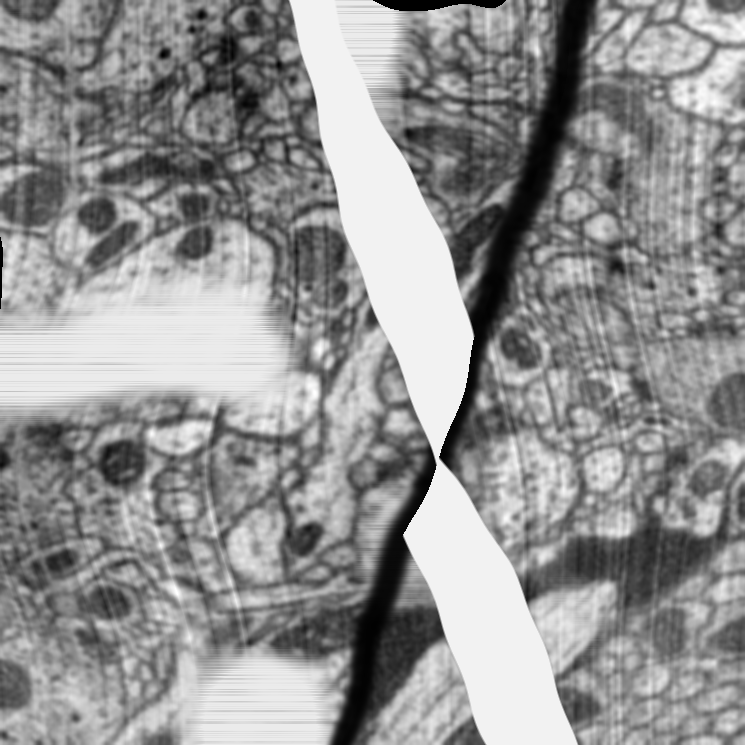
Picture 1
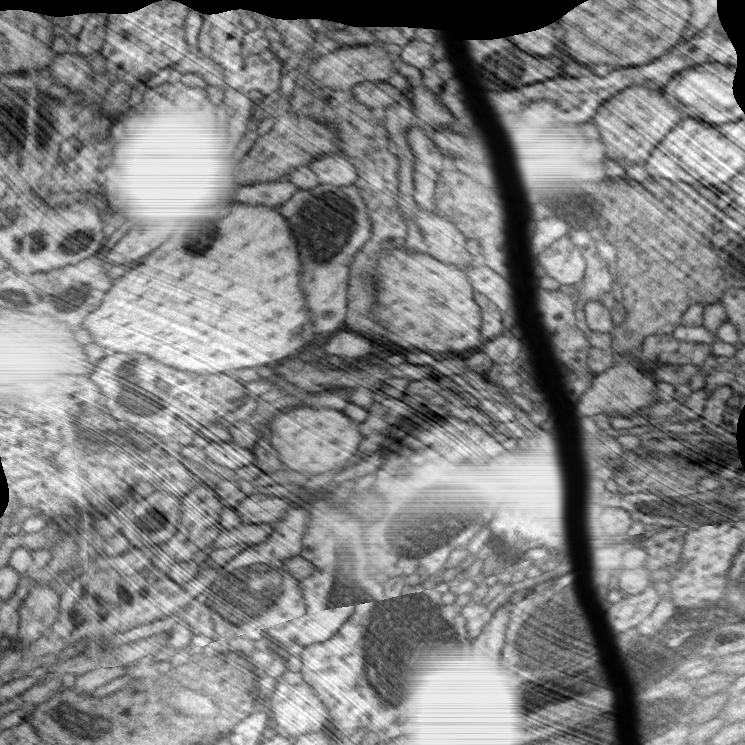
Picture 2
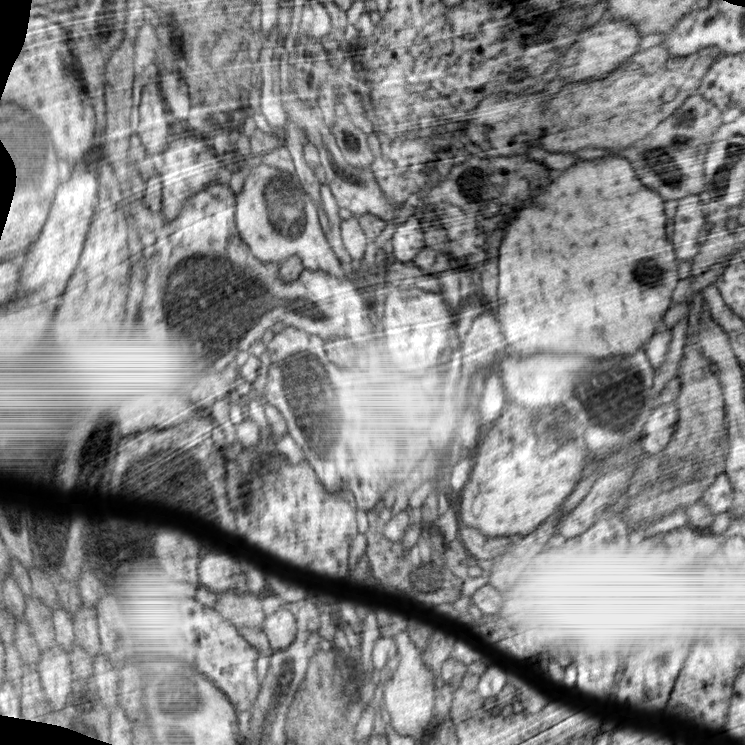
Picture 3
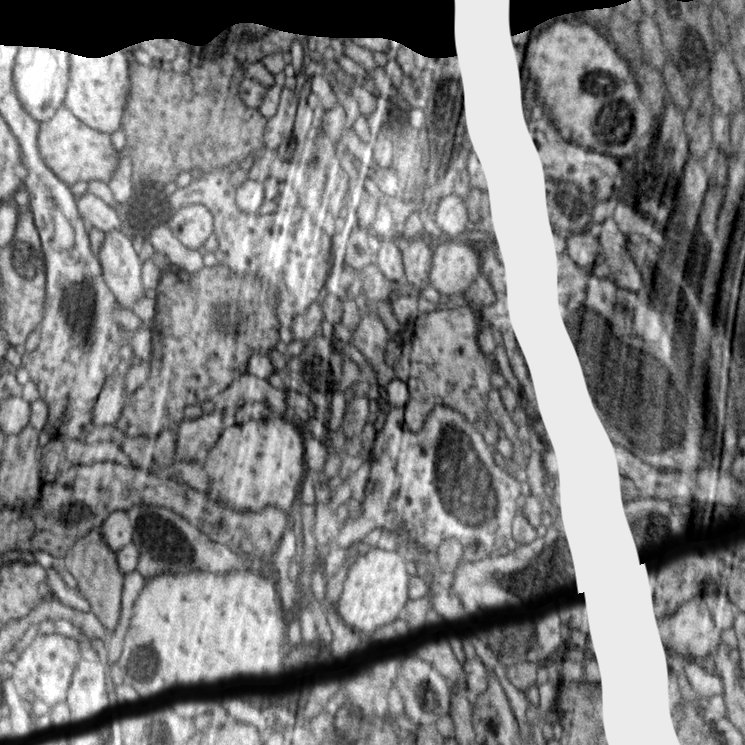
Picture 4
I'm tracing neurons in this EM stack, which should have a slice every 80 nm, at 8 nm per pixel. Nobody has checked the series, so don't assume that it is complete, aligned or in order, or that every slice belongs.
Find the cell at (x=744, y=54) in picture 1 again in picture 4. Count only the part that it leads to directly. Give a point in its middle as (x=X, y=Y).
(x=100, y=82)

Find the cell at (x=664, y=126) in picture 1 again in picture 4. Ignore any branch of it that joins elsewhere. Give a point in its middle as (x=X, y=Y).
(x=177, y=120)

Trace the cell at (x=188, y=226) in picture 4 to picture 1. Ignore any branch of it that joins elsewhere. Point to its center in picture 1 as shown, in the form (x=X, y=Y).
(x=580, y=202)

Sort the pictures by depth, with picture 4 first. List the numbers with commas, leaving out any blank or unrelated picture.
4, 2, 3, 1

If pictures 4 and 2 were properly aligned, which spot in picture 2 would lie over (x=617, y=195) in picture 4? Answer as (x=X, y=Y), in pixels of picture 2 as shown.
(x=687, y=602)

